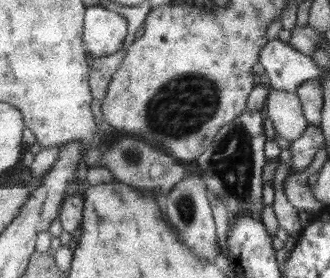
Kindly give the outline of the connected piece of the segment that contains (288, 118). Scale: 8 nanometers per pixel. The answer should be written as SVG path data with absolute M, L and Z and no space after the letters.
M270 89L267 92L265 106L274 131L280 137L289 142L300 137L308 123L294 92Z

